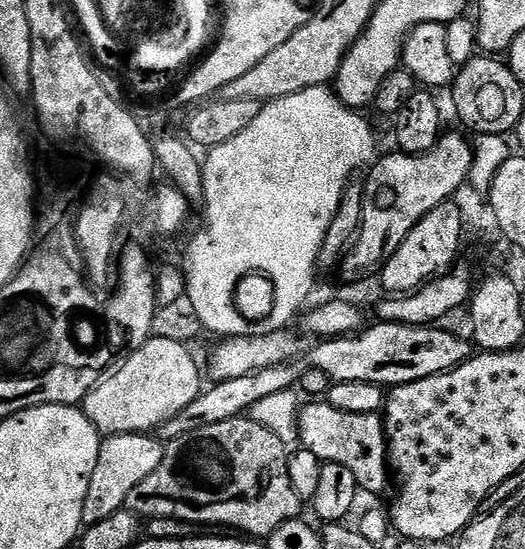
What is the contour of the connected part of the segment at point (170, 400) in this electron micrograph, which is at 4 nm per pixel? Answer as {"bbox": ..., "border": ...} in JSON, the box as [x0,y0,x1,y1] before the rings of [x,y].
{"bbox":[83,337,203,434],"border":[[[150,337],[112,373],[102,378],[95,388],[91,388],[85,397],[83,409],[98,434],[153,432],[171,420],[171,416],[179,416],[179,412],[183,412],[183,408],[187,408],[187,404],[191,404],[191,400],[203,392],[201,370],[189,349],[183,342]]]}

